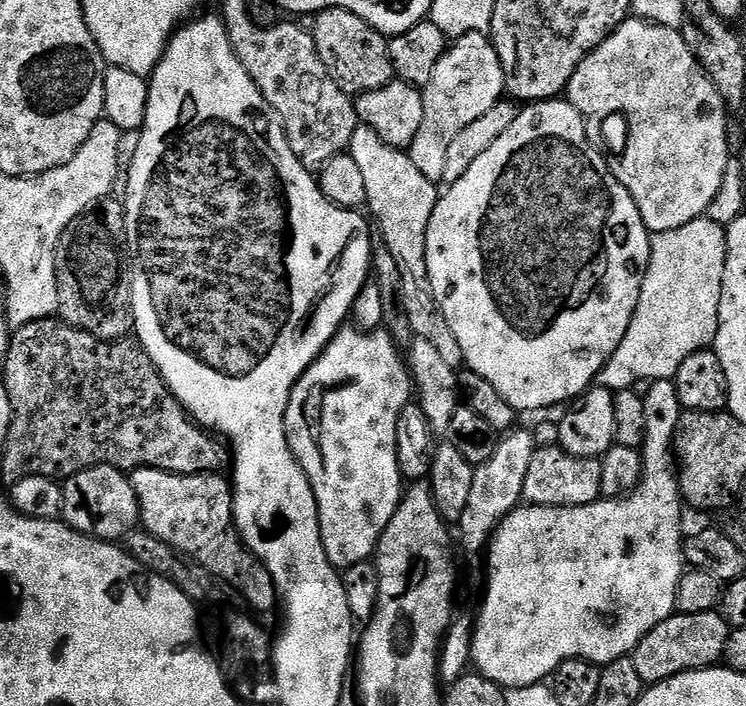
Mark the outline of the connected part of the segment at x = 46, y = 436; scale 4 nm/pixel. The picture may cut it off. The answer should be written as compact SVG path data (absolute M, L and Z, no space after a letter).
M59 318L30 322L26 326L15 329L11 333L11 338L12 341L8 347L8 353L2 358L2 364L4 364L2 382L6 386L8 397L10 398L10 406L12 407L12 421L8 431L8 442L2 450L2 456L4 456L4 476L8 479L8 482L15 482L27 476L48 476L52 480L59 481L61 478L77 476L82 470L93 468L94 466L102 466L103 464L125 470L157 468L158 470L166 470L174 474L182 474L183 476L220 474L225 471L223 468L227 464L229 467L229 445L223 439L213 435L211 431L201 428L189 416L187 410L180 404L180 399L166 386L166 382L160 377L160 372L154 366L154 362L147 356L139 343L132 342L132 345L127 348L127 343L124 342L99 340L98 337L91 336L88 332L71 328Z

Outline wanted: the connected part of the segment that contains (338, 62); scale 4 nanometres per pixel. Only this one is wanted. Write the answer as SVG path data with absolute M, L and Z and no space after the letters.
M327 8L326 11L319 13L315 20L314 35L318 54L322 58L322 62L328 67L328 73L340 83L345 92L359 94L378 90L382 86L392 83L394 73L390 62L390 50L388 49L388 40L383 32L378 31L377 28L371 28L362 18L358 18L358 14L345 8Z

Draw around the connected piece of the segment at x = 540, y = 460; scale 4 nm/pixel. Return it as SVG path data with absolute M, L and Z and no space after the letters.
M559 446L537 447L530 470L526 470L523 499L538 508L577 508L601 499L603 463L596 458L580 458Z

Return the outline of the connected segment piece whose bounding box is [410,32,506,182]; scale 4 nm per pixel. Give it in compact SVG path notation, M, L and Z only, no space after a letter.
M471 32L459 37L434 66L430 82L422 90L424 94L424 117L422 130L414 138L410 155L414 166L433 182L443 181L446 174L446 154L450 142L470 126L470 122L482 118L490 106L505 95L502 62L494 50L491 39L483 32Z

